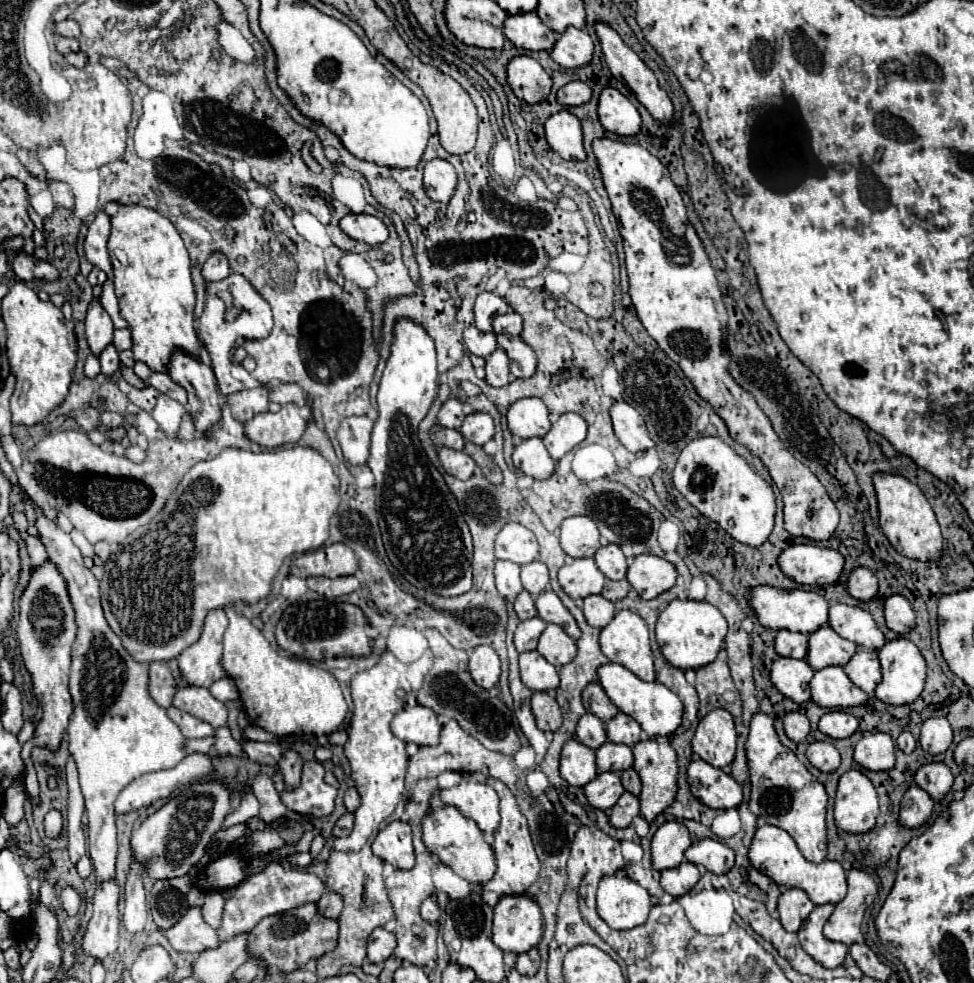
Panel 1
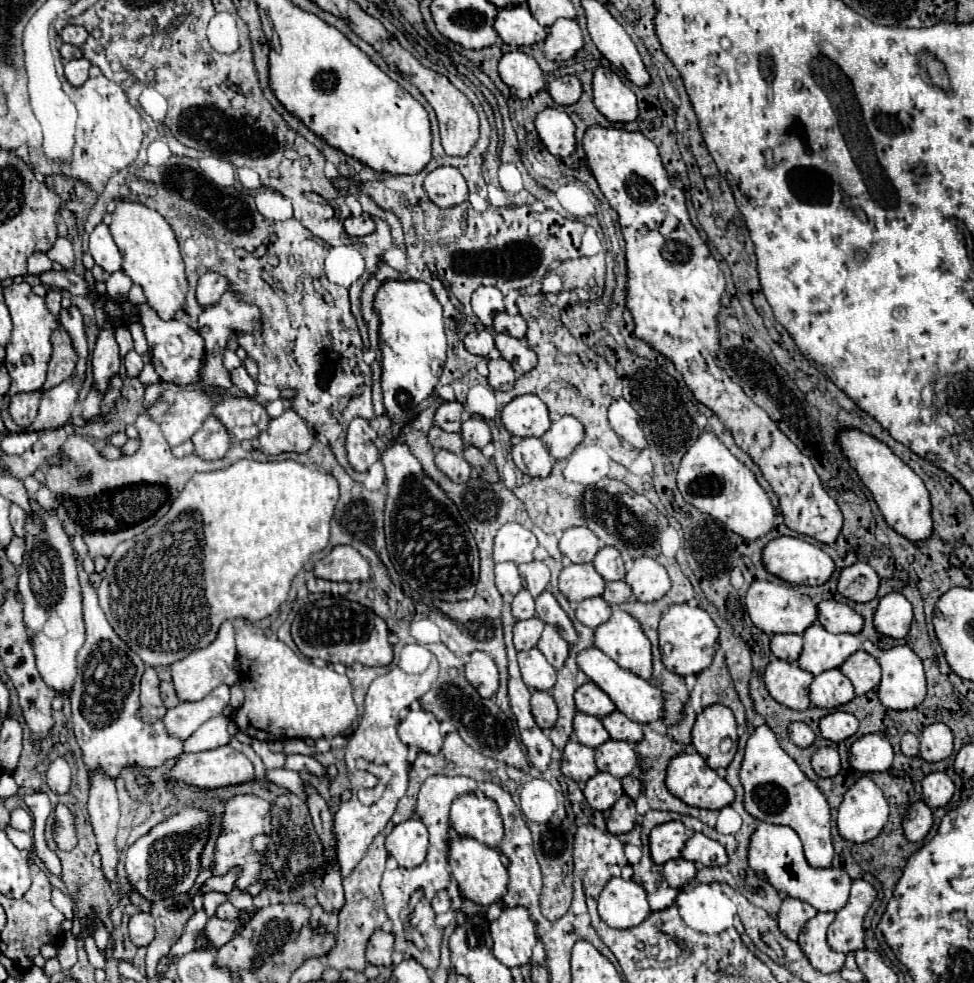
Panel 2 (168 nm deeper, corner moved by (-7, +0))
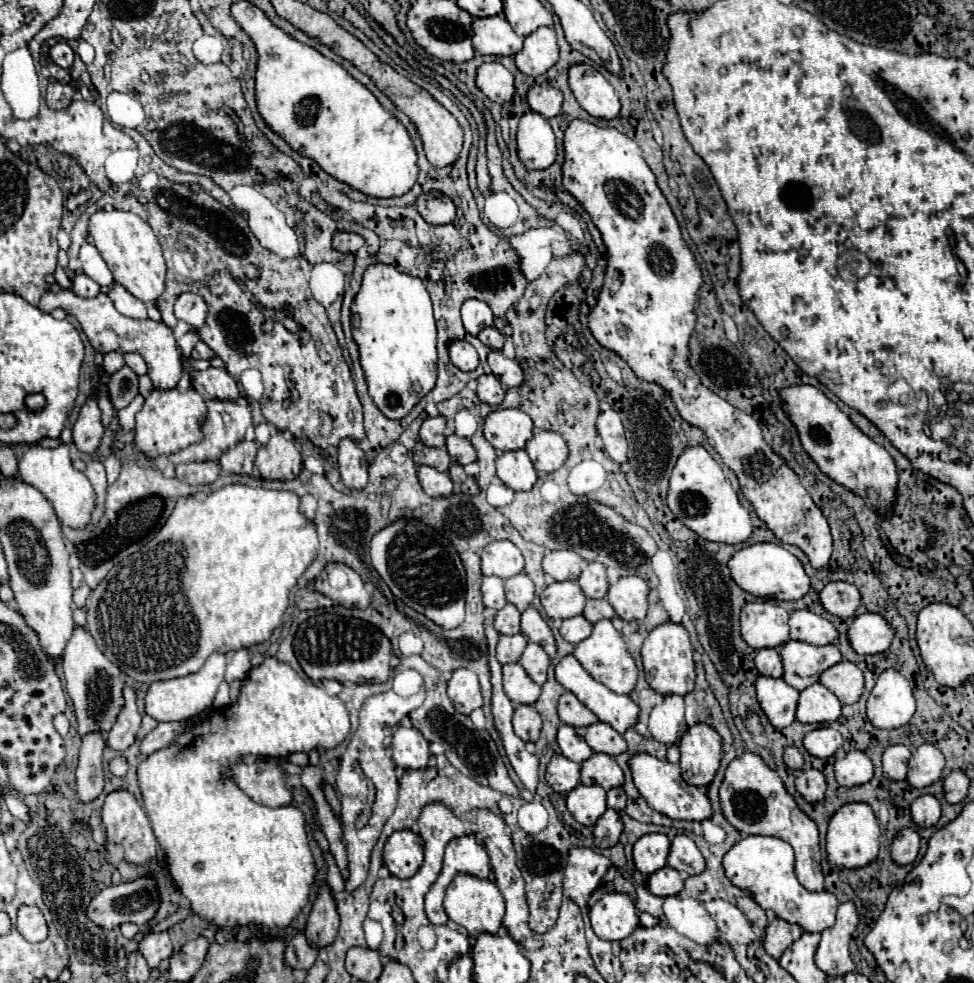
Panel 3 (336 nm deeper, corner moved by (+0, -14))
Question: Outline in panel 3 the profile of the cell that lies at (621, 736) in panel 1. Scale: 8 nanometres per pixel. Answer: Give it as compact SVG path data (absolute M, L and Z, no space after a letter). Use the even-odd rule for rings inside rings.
M596 722L592 726L586 728L584 740L588 742L588 746L594 752L604 752L608 756L616 756L626 752L626 740L622 738L622 734L618 734L612 726L604 724L604 722Z

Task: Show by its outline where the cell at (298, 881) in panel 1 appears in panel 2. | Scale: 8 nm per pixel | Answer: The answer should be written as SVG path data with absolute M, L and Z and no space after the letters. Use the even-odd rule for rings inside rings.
M243 912L235 920L209 918L205 926L205 934L211 940L213 948L221 948L225 946L225 942L229 942L229 938L235 938L241 932L241 928L245 928L251 922L251 918L253 918L253 912Z

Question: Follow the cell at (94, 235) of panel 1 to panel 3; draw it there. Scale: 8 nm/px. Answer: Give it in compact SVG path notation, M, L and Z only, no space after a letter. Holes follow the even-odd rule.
M84 242L82 248L80 248L78 258L80 258L80 262L82 262L82 272L84 272L88 278L92 278L94 282L98 282L100 286L110 286L110 284L114 282L110 268L108 268L106 262L102 260L102 256L100 256L100 252L96 250L94 244Z

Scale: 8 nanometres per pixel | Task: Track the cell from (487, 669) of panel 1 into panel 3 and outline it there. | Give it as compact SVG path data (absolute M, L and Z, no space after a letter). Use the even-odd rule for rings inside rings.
M466 668L456 670L448 680L448 696L454 702L454 706L458 706L458 712L462 714L470 714L472 710L480 708L482 694L476 674Z

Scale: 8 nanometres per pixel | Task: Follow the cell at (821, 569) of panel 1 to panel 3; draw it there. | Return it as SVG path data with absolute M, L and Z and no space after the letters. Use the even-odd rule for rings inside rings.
M752 544L746 546L728 560L728 568L732 574L732 580L748 594L768 600L798 600L810 590L810 578L804 572L802 564L794 554L790 554L780 544Z

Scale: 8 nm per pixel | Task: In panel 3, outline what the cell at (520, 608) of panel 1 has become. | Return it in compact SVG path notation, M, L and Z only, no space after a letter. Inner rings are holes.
M506 604L506 608L496 612L494 628L498 634L518 634L520 632L520 612L514 608L514 604Z

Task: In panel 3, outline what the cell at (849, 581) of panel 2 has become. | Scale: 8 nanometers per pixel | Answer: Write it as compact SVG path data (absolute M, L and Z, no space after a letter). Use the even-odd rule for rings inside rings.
M830 582L820 592L820 602L826 612L840 618L854 616L856 608L860 606L860 592L854 584L848 582Z

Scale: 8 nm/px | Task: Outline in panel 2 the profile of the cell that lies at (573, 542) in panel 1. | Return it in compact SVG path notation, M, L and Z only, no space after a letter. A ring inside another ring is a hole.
M575 526L563 532L559 540L559 550L571 560L571 562L591 562L595 554L599 552L599 538L589 530L587 526Z

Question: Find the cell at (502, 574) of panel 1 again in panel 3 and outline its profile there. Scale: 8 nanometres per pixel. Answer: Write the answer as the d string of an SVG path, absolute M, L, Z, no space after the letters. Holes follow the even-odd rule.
M482 574L482 602L484 602L485 609L490 612L498 611L506 604L504 598L504 580L498 576L484 576Z

